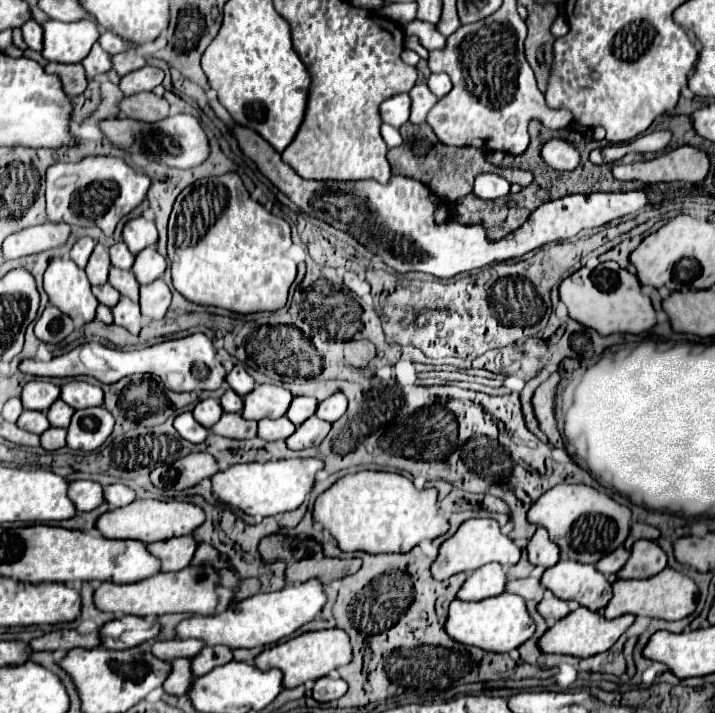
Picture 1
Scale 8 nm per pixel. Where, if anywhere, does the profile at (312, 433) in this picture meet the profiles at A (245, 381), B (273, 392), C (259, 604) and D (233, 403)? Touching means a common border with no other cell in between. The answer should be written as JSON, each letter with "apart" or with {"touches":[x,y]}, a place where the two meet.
{"A":"apart","B":"apart","C":"apart","D":"apart"}

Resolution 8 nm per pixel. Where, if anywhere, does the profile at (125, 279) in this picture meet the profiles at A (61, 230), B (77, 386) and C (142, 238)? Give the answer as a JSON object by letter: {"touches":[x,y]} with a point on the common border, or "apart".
{"A":"apart","B":"apart","C":"apart"}

